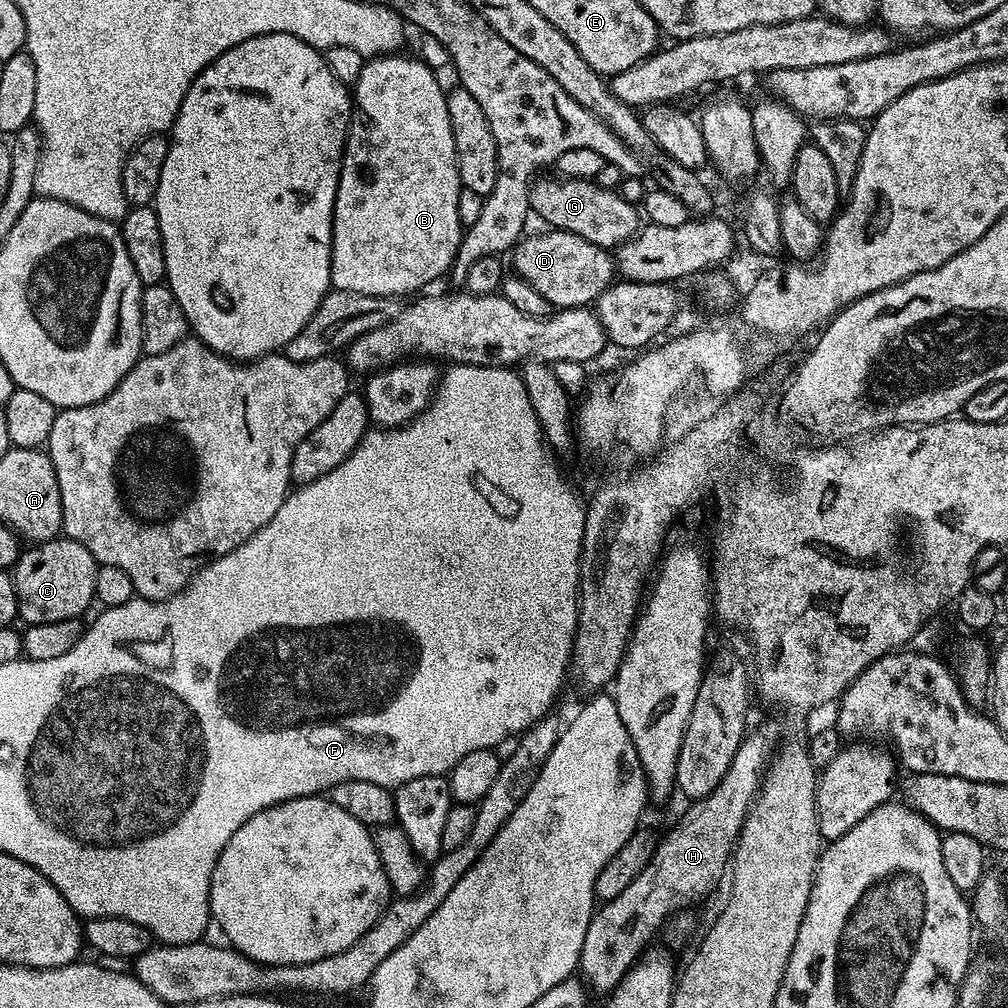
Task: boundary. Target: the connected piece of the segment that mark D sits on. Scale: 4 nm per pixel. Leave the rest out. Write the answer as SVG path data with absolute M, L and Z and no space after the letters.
M544 230L541 236L530 236L521 239L514 249L514 257L516 256L514 272L526 282L530 282L530 286L534 286L534 290L538 290L538 294L542 294L542 298L546 298L546 302L550 302L553 309L595 305L596 299L617 279L616 262L613 253L607 248L594 246L594 242L586 242L586 238L578 238L578 234L569 232Z

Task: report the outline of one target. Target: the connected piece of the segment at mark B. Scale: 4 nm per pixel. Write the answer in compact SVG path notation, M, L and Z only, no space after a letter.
M382 55L369 59L361 70L361 76L354 85L354 107L352 121L348 124L348 141L344 143L344 161L340 167L340 181L332 215L332 288L346 290L354 294L371 296L394 296L405 298L411 292L435 282L439 276L449 275L449 269L456 261L456 251L460 248L462 225L458 218L458 194L462 187L456 151L454 150L454 130L450 130L450 110L446 110L446 88L436 81L437 73L415 55Z

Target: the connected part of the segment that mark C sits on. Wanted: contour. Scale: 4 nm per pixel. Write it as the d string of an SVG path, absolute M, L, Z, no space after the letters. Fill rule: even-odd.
M67 538L25 547L10 572L19 619L29 625L83 617L83 612L96 600L97 567L96 559L86 546Z

